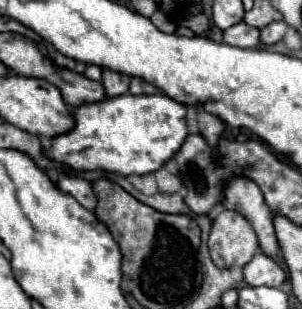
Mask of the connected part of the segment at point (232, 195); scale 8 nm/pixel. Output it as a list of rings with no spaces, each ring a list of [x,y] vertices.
[[[238,178],[238,182],[230,182],[226,186],[226,202],[222,202],[228,210],[240,212],[254,228],[260,248],[266,256],[278,258],[280,256],[280,244],[274,232],[274,214],[264,202],[264,196],[260,188],[246,180]]]

